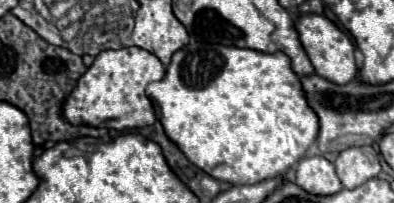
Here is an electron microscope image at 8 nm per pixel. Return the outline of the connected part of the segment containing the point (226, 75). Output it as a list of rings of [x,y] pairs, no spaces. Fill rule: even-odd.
[[[191,42],[185,48],[181,48],[179,52],[175,52],[175,56],[171,58],[171,64],[167,66],[167,72],[165,72],[163,80],[151,82],[147,86],[147,98],[153,102],[155,110],[159,106],[161,124],[163,124],[163,130],[165,130],[167,138],[179,146],[179,150],[187,156],[187,160],[191,160],[191,164],[195,164],[197,168],[201,168],[203,172],[207,172],[215,180],[223,180],[223,182],[229,182],[229,184],[257,184],[257,182],[263,182],[263,180],[275,178],[277,174],[287,172],[291,166],[295,166],[313,148],[313,144],[317,140],[317,134],[319,134],[319,118],[309,108],[309,104],[305,100],[305,94],[303,94],[303,88],[301,88],[301,82],[299,82],[297,74],[291,70],[291,62],[283,52],[265,54],[265,52],[259,52],[259,50],[237,48],[237,46],[223,46],[223,44],[201,46],[199,42]]]

